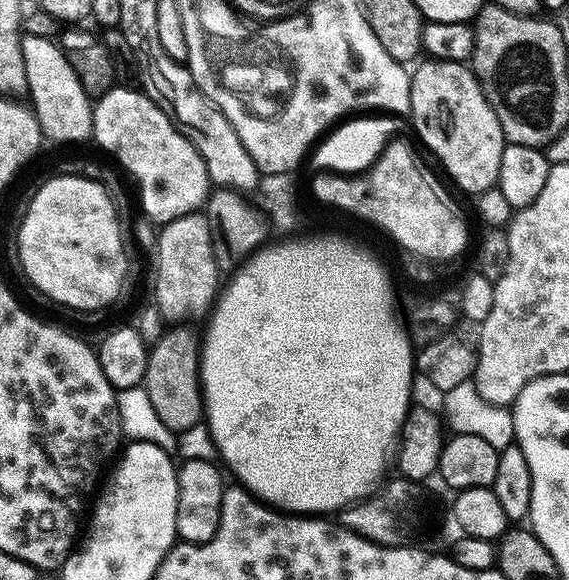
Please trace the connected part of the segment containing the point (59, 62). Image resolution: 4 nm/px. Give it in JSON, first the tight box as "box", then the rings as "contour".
{"box":[22,35,93,142],"contour":[[[22,35],[25,72],[29,72],[30,105],[35,112],[35,119],[43,129],[44,139],[55,142],[83,142],[92,137],[93,102],[87,97],[77,72],[69,64],[67,55],[52,39],[41,36]]]}

